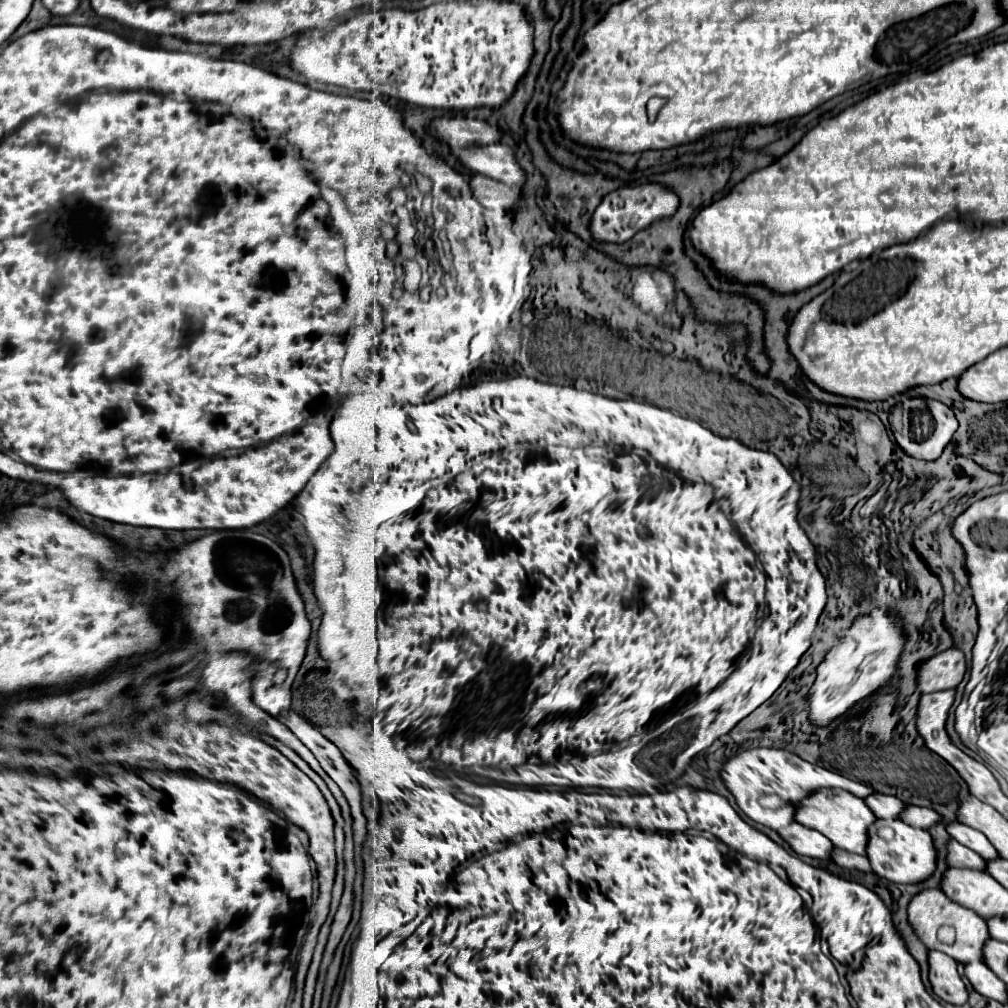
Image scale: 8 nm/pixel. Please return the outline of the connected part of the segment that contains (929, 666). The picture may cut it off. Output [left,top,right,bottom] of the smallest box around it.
[916,647,966,693]

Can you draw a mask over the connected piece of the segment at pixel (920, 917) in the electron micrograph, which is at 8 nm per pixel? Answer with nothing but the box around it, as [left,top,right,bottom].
[906,889,988,963]

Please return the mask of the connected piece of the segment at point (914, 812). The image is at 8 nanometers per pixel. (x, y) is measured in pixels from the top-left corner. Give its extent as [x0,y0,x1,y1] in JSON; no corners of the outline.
[898,805,938,829]

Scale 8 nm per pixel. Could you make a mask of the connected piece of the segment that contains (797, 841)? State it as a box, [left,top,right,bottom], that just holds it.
[778,823,832,859]

